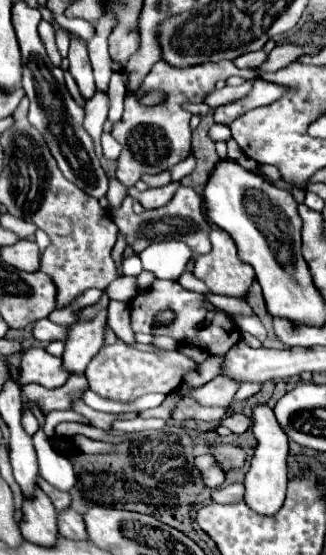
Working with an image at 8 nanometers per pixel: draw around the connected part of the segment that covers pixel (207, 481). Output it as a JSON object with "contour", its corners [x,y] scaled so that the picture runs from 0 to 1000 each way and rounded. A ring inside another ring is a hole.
{"contour":[[[626,818],[626,822],[607,822],[607,825],[595,829],[595,843],[613,850],[613,861],[620,861],[626,876],[638,876],[638,879],[669,879],[669,876],[681,876],[687,861],[693,861],[693,858],[681,854],[675,840],[663,840],[663,832],[650,832],[650,825],[638,825],[632,818]]]}

